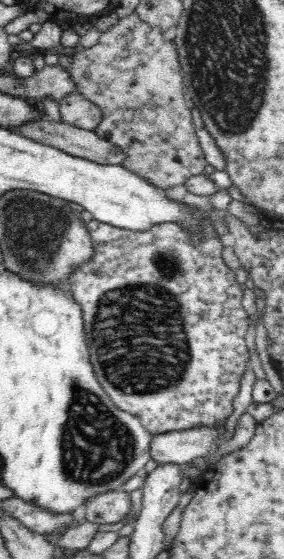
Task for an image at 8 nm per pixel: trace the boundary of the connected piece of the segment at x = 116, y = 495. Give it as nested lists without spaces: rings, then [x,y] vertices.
[[[124,489],[109,491],[105,495],[97,495],[95,499],[91,499],[85,507],[83,516],[91,523],[98,523],[99,525],[112,525],[119,523],[121,520],[127,519],[126,516],[132,511],[132,497]]]

